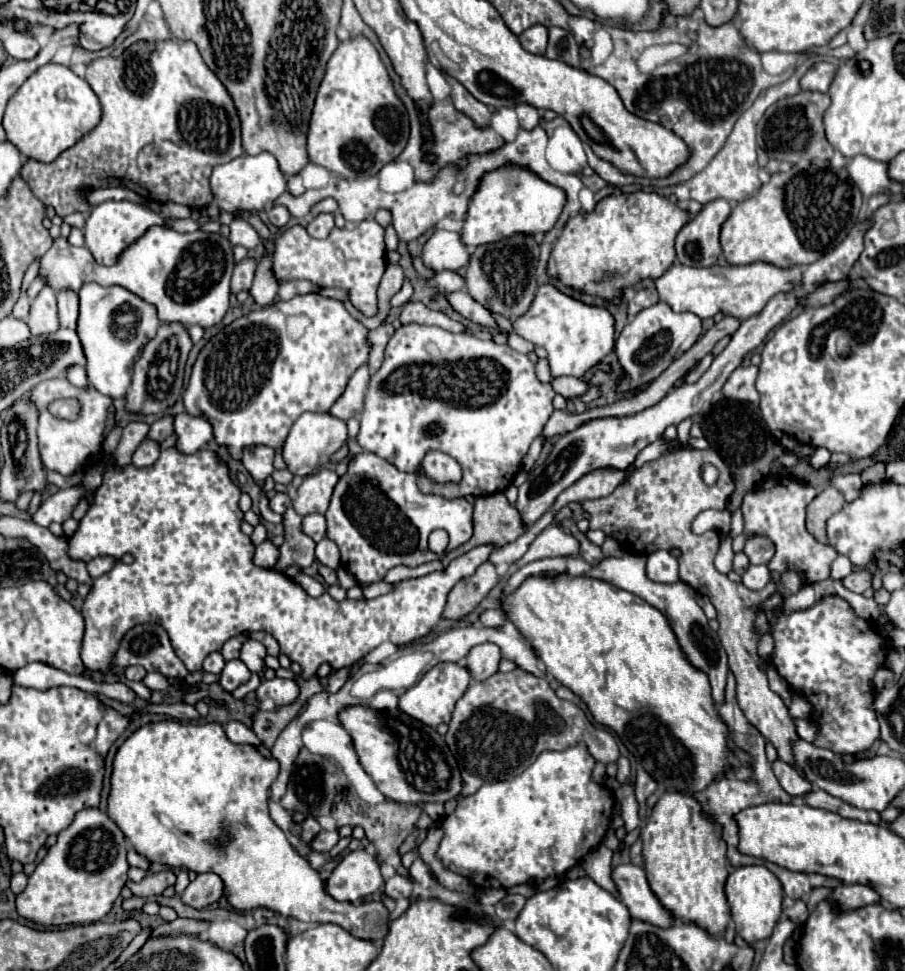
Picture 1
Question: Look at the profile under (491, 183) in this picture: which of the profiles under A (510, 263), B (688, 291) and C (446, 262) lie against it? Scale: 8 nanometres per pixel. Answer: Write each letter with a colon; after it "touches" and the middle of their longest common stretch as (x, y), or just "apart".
A: touches (504, 238)
B: apart
C: touches (463, 241)

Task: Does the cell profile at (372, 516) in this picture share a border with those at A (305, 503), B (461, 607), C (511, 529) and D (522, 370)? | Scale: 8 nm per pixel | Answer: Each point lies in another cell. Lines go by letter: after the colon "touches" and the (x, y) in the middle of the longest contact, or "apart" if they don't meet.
A: touches (331, 495)
B: apart
C: touches (471, 533)
D: touches (424, 474)

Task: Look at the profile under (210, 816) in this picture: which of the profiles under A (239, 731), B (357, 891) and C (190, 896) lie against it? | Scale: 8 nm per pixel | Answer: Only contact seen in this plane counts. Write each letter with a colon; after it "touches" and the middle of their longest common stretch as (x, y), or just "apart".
A: touches (236, 743)
B: touches (340, 900)
C: touches (218, 877)

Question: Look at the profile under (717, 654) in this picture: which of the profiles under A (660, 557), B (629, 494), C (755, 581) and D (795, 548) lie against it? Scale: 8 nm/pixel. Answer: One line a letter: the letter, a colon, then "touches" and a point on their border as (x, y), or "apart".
A: touches (652, 579)
B: touches (724, 650)
C: apart
D: apart

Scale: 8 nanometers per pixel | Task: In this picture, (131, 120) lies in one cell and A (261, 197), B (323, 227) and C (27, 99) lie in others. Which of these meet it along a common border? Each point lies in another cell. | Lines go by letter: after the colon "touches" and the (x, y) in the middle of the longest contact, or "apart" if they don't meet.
A: touches (211, 173)
B: apart
C: touches (84, 136)

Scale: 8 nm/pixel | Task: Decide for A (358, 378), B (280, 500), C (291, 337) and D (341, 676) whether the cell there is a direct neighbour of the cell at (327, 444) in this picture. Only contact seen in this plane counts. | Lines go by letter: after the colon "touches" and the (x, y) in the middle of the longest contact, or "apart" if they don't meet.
A: touches (336, 416)
B: apart
C: touches (296, 420)
D: apart

